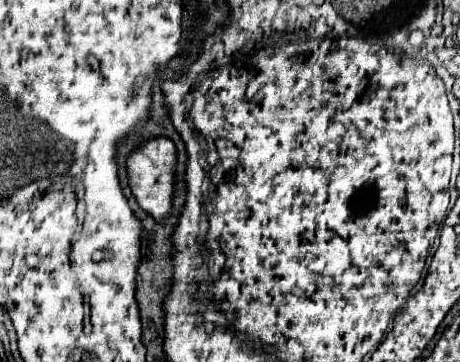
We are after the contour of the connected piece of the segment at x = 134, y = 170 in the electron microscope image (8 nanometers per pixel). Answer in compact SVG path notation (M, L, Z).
M152 137L146 139L140 147L136 147L128 161L128 183L132 189L132 195L136 197L138 205L148 211L154 219L164 219L170 213L170 203L174 195L174 165L176 165L176 147L166 137Z

